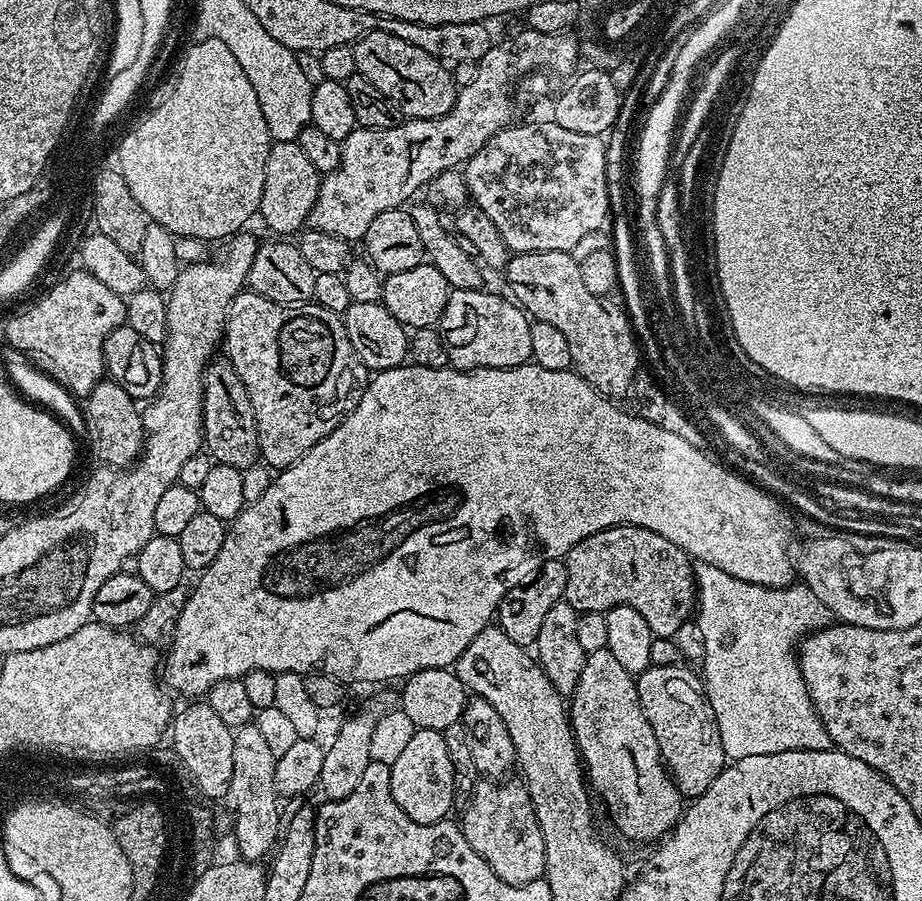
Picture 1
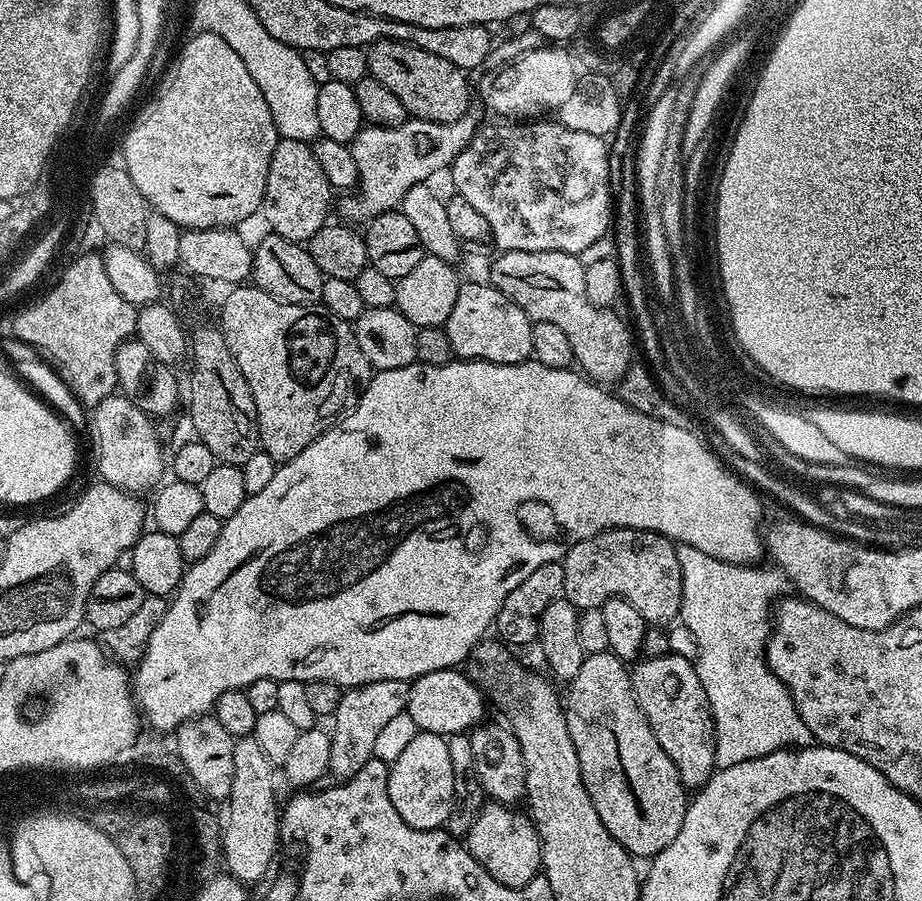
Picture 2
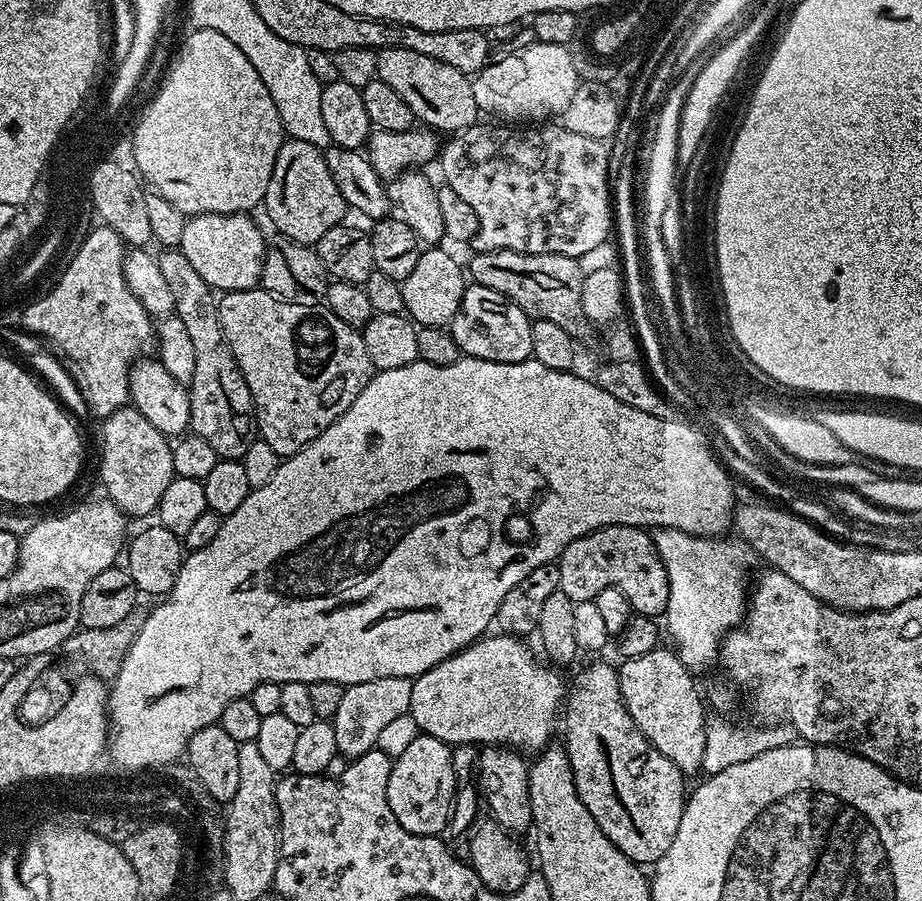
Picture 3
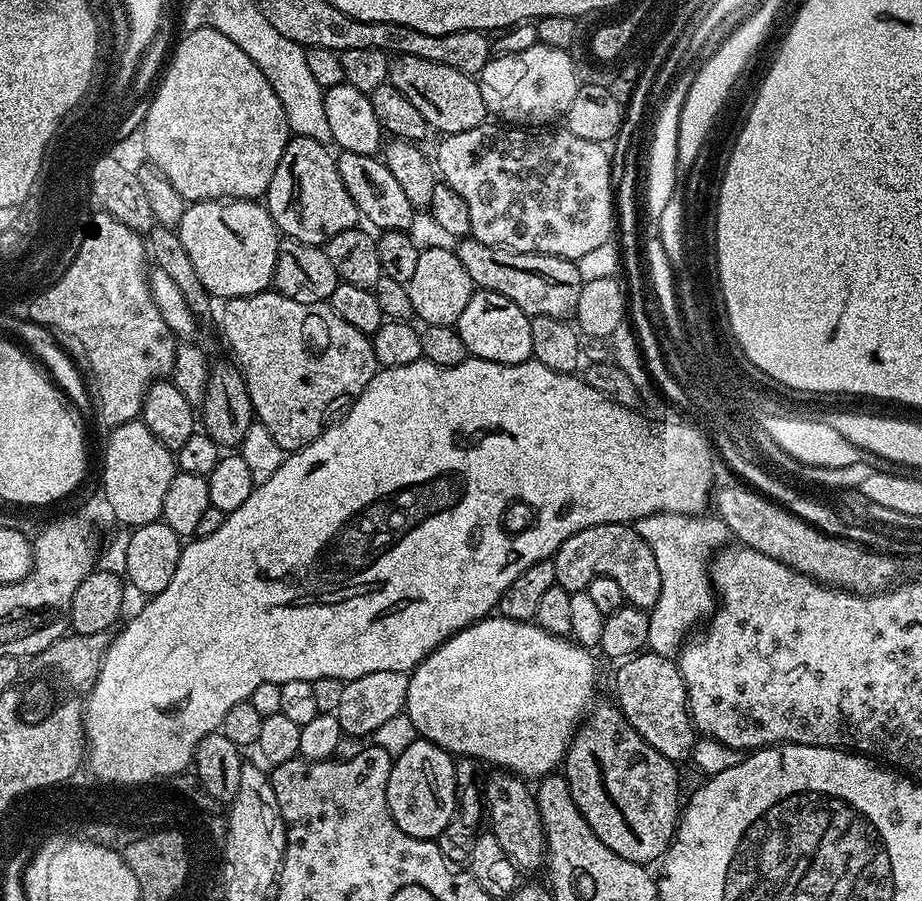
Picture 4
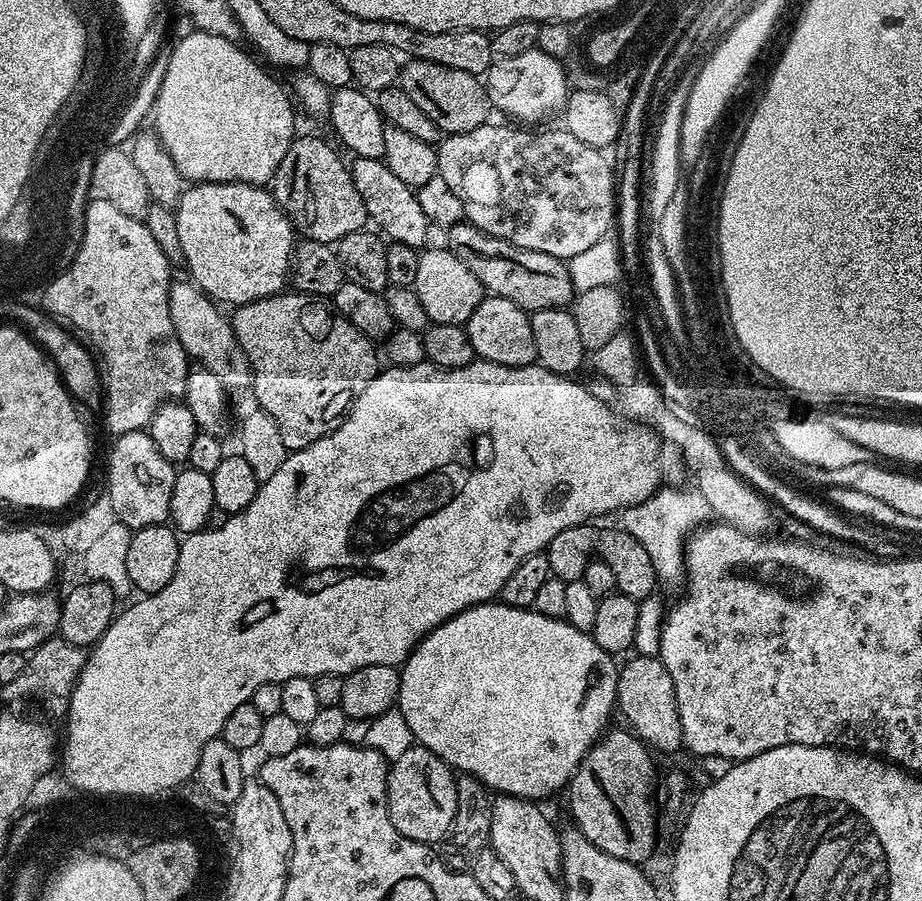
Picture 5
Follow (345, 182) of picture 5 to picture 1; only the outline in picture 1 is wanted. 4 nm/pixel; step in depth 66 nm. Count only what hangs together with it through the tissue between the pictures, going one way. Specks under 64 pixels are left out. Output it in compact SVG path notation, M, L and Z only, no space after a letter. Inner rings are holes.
M277 140L266 158L266 182L262 186L262 202L258 213L272 234L299 233L307 225L310 210L318 198L322 173L315 168L302 146L295 140Z

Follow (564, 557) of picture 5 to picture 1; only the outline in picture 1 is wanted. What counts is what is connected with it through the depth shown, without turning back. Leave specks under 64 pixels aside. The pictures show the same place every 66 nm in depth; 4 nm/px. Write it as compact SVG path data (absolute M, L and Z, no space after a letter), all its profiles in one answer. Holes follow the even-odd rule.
M619 524L618 526L614 526L613 528L607 528L606 530L602 530L598 534L590 534L590 538L582 538L582 542L578 542L578 546L574 546L568 552L566 557L566 590L564 591L564 599L568 601L570 606L574 606L574 610L579 614L582 612L608 612L612 607L618 606L630 606L633 607L634 610L638 610L638 613L642 614L643 618L646 618L646 623L650 626L650 630L656 638L672 638L675 637L675 632L679 630L680 627L683 626L684 623L689 623L690 617L693 615L694 609L697 607L698 601L696 598L696 574L694 571L693 561L690 559L687 552L683 552L681 548L678 546L674 546L674 542L670 542L666 538L662 538L662 534L658 534L654 530L650 530L649 528L639 528L638 526L634 526L633 524Z

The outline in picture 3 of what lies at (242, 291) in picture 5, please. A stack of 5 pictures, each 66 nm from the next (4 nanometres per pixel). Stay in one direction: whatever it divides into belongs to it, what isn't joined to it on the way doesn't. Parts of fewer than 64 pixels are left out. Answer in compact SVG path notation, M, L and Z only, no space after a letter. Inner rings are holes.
M248 214L234 216L194 216L185 223L179 249L190 266L217 293L237 292L259 285L266 239Z

